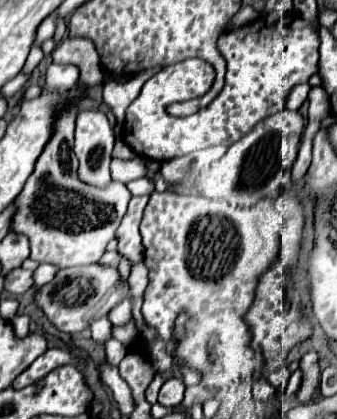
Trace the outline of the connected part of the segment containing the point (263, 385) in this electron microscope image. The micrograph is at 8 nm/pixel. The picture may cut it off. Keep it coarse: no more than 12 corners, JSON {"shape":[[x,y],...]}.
{"shape":[[268,381],[254,383],[252,393],[256,401],[270,401],[276,395]]}

